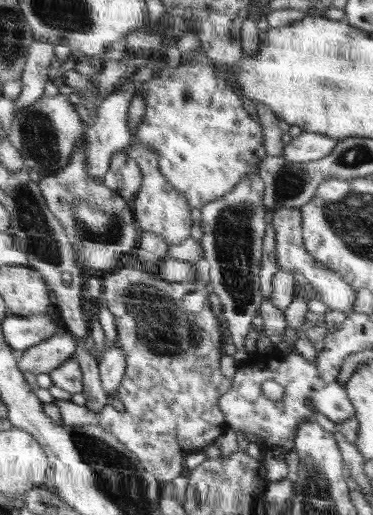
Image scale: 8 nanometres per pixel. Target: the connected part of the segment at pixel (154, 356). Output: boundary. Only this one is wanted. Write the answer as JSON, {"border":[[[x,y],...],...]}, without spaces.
{"border":[[[133,252],[129,255],[119,268],[111,271],[111,274],[102,276],[102,295],[101,300],[109,308],[109,312],[113,314],[115,318],[115,326],[117,330],[118,346],[122,348],[125,355],[125,375],[121,380],[120,386],[117,389],[117,397],[125,406],[124,412],[117,411],[111,404],[106,404],[99,412],[93,412],[89,410],[87,406],[80,406],[73,403],[71,400],[62,400],[59,404],[62,413],[62,424],[71,426],[83,426],[83,425],[99,425],[105,427],[122,445],[125,445],[133,454],[137,455],[141,466],[149,473],[152,474],[158,481],[172,481],[173,478],[177,478],[183,470],[183,462],[189,453],[194,451],[202,452],[210,444],[216,442],[217,438],[221,434],[225,434],[229,426],[226,424],[224,414],[218,405],[218,400],[222,394],[225,394],[231,387],[232,380],[226,378],[221,373],[220,362],[223,355],[221,333],[219,333],[219,321],[208,304],[206,304],[201,312],[189,312],[183,307],[183,297],[186,294],[196,291],[195,282],[179,282],[169,283],[161,282],[157,278],[157,268],[154,267],[149,271],[144,272],[141,270],[141,265],[137,256]]]}

